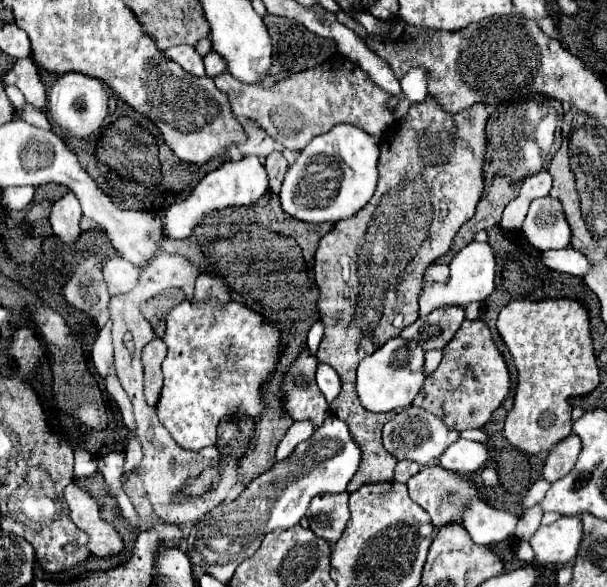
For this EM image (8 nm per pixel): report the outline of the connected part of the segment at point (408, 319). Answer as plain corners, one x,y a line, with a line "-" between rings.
432,96
420,104
412,104
406,118
396,122
380,140
378,160
378,188
372,200
356,212
350,220
342,220
328,232
314,256
314,278
320,290
318,314
324,324
324,338
316,352
316,358
332,366
342,378
342,392
330,404
330,412
350,426
350,434
362,448
362,464
348,484
348,492
356,492
364,484
390,482
394,476
396,458
392,458
382,446
382,426
394,418
396,412
372,414
362,408
356,396
356,368
364,356
370,356
388,340
396,338
402,328
410,326
418,318
418,298
424,282
424,270
430,262
438,260
450,250
454,234
460,226
474,216
476,204
482,196
482,168
486,152
486,120
488,112
484,104
474,104
468,110
448,118

